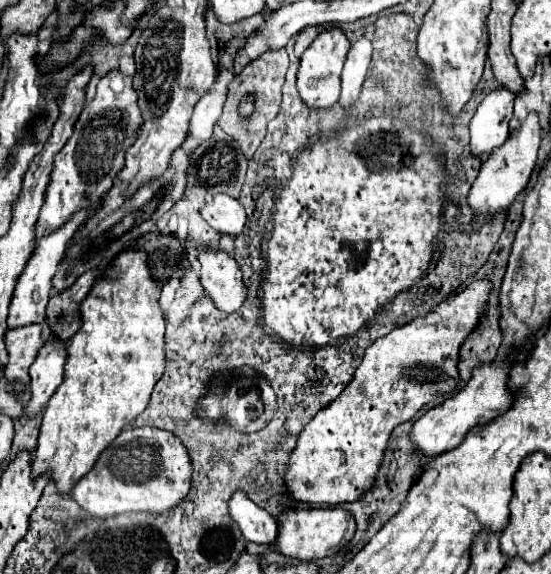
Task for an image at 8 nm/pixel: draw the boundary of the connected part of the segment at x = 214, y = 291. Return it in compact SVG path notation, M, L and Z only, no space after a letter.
M203 249L199 253L201 261L201 285L205 293L213 299L219 311L237 313L247 299L247 287L241 281L241 269L233 257L225 251L211 253Z

